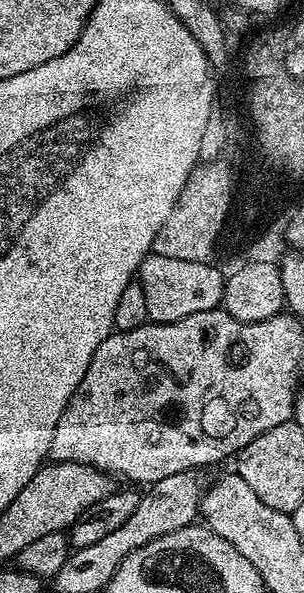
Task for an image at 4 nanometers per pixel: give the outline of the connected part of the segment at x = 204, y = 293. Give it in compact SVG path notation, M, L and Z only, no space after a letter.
M164 254L150 255L140 262L136 283L144 290L150 320L155 324L180 322L188 314L219 307L222 302L223 273L218 273L210 262L180 262L180 258L164 258Z

